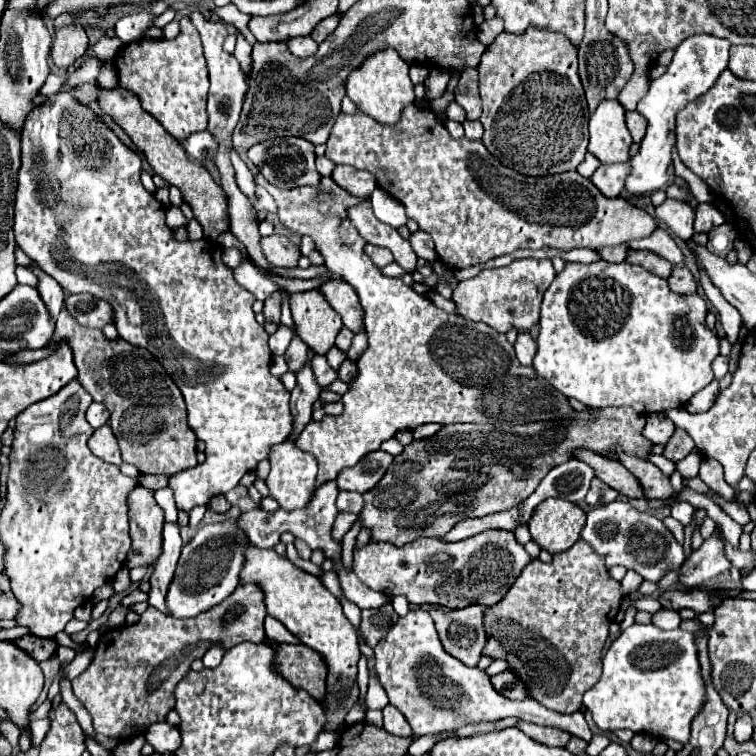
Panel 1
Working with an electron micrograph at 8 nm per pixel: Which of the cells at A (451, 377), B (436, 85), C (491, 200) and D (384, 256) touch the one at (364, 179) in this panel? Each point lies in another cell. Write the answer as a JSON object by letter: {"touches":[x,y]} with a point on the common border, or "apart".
{"A":{"touches":[344,188]},"B":"apart","C":{"touches":[361,170]},"D":"apart"}

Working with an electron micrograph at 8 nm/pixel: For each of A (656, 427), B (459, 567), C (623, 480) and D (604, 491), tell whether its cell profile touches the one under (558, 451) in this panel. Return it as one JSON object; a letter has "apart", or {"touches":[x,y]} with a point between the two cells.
{"A":{"touches":[642,432]},"B":{"touches":[405,543]},"C":{"touches":[595,452]},"D":"apart"}

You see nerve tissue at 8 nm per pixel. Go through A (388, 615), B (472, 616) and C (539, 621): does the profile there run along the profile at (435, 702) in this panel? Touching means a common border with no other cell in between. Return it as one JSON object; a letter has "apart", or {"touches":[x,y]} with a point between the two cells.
{"A":{"touches":[385,633]},"B":{"touches":[444,648]},"C":{"touches":[550,708]}}

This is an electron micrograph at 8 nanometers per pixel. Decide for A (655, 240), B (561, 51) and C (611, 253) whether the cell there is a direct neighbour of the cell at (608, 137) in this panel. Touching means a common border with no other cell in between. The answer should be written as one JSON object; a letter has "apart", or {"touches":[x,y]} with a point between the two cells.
{"A":"apart","B":{"touches":[588,131]},"C":"apart"}

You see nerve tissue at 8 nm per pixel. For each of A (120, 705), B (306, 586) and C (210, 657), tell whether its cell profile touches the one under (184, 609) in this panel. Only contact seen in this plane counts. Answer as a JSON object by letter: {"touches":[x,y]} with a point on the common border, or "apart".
{"A":{"touches":[203,611]},"B":{"touches":[243,563]},"C":"apart"}

